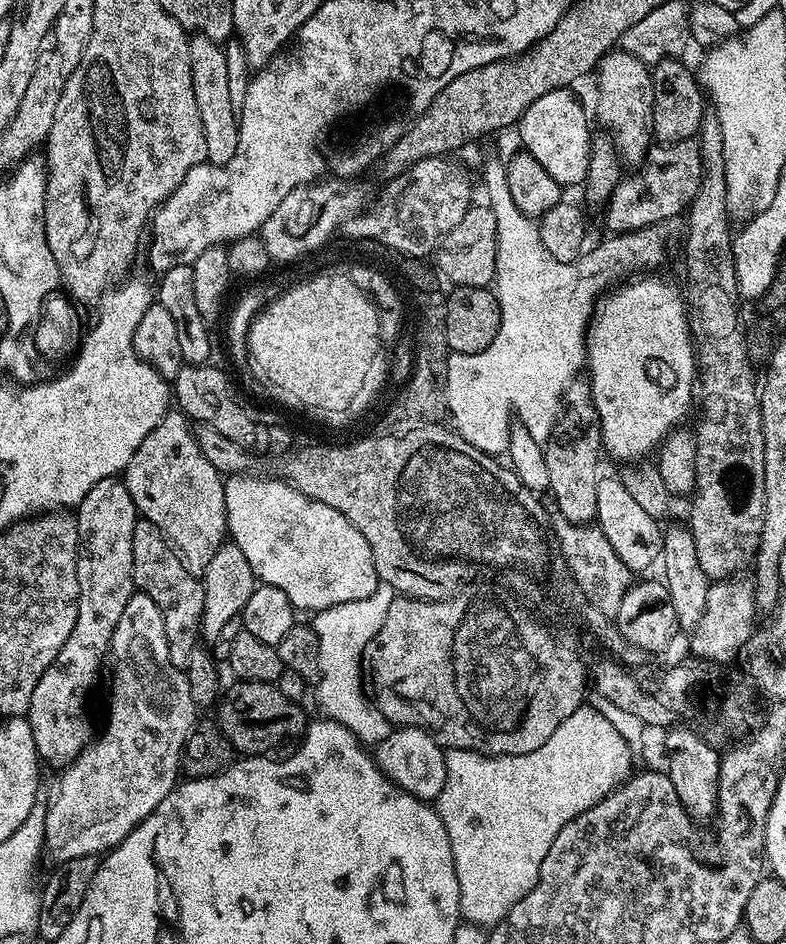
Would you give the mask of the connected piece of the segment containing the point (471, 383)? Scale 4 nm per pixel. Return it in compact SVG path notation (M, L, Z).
M488 160L484 164L484 192L488 195L486 206L496 219L496 279L494 291L500 307L500 325L494 342L478 354L449 355L445 372L444 394L447 415L455 431L466 442L489 454L508 451L508 433L513 427L511 412L520 415L519 423L541 442L551 440L558 427L562 411L562 397L577 379L576 371L586 364L586 333L601 293L592 284L592 272L588 272L588 255L581 255L572 262L558 262L550 258L546 246L542 246L540 229L533 217L522 214L514 206L510 186L506 186L506 164L501 160Z

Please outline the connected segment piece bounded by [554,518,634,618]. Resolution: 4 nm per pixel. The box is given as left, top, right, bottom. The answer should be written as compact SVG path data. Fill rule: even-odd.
M557 519L554 524L554 533L560 553L564 556L572 579L575 580L577 589L584 596L585 601L603 613L608 618L615 617L618 606L622 606L622 598L626 590L634 583L634 574L614 554L614 546L606 542L599 527L585 526L583 524L569 524L567 520Z

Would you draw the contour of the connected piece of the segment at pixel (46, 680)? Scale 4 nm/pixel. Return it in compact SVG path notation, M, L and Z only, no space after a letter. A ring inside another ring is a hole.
M107 476L102 478L102 482L94 482L94 486L90 486L90 494L86 494L86 498L82 498L82 502L76 505L74 515L78 526L78 618L74 622L74 630L70 630L70 638L66 638L52 665L44 671L42 678L38 678L38 686L34 686L34 694L26 713L28 725L34 734L37 754L45 765L53 764L56 770L67 768L93 739L92 724L84 717L84 692L90 691L92 683L100 676L100 659L108 656L114 626L118 626L118 618L122 618L122 610L126 610L126 602L130 602L134 591L134 526L138 513L123 479Z

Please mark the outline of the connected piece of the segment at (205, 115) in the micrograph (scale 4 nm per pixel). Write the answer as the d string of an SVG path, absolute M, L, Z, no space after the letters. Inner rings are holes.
M199 34L189 39L190 78L194 78L194 102L202 118L202 134L206 134L207 163L225 164L234 158L240 141L238 109L230 102L230 86L226 79L226 54L217 41Z

